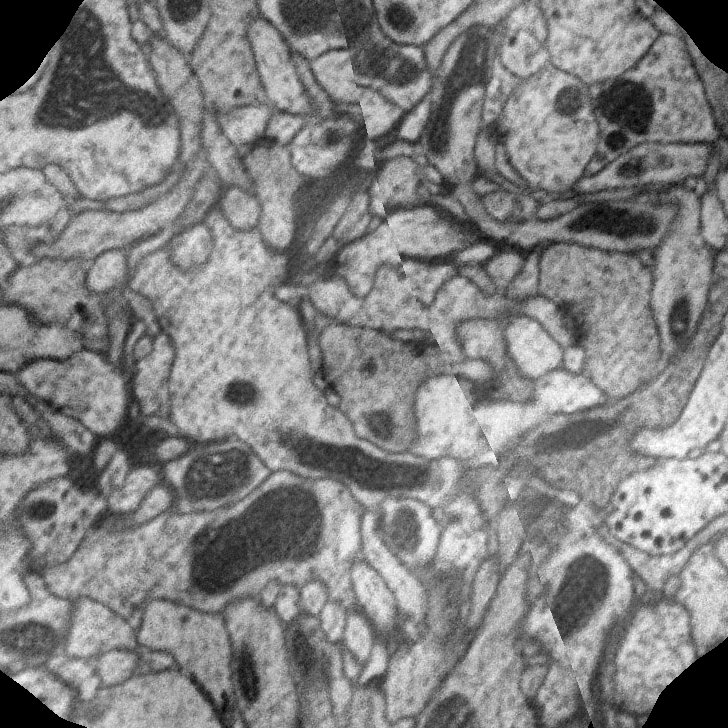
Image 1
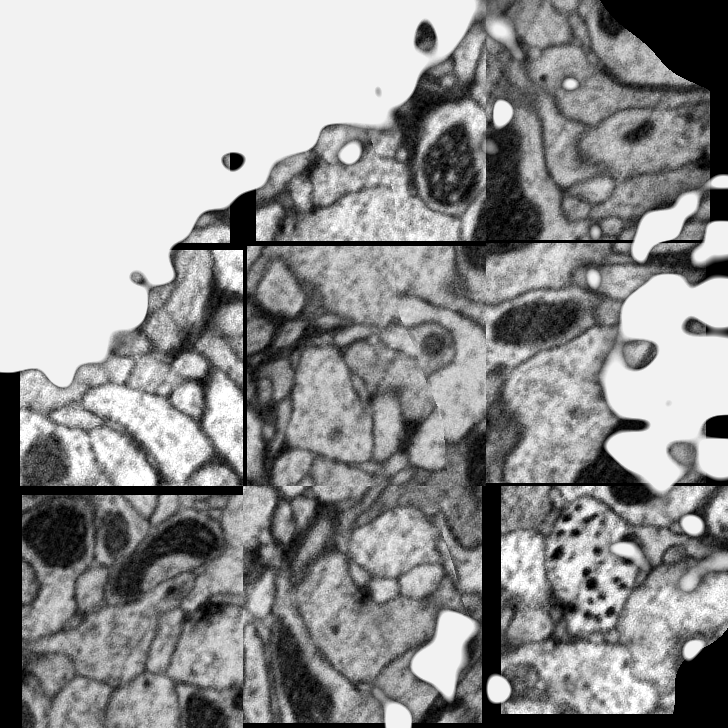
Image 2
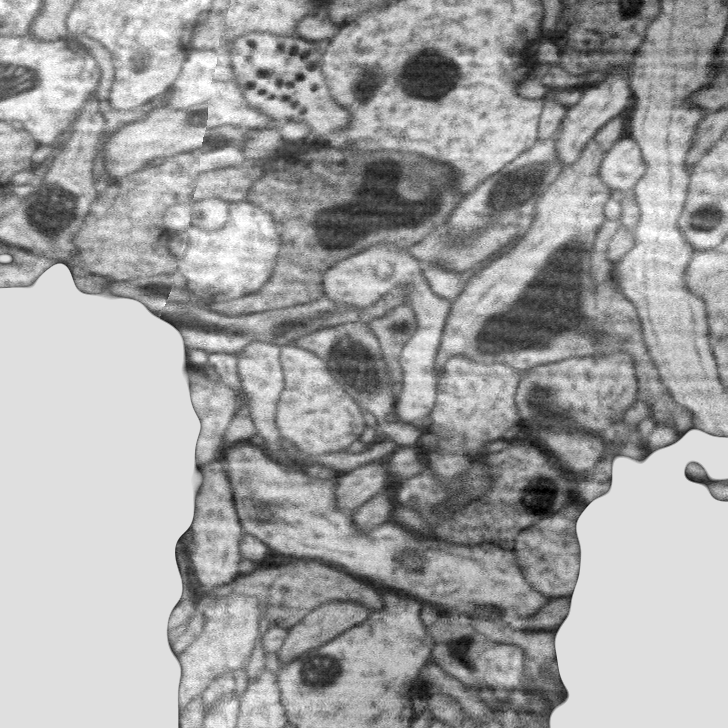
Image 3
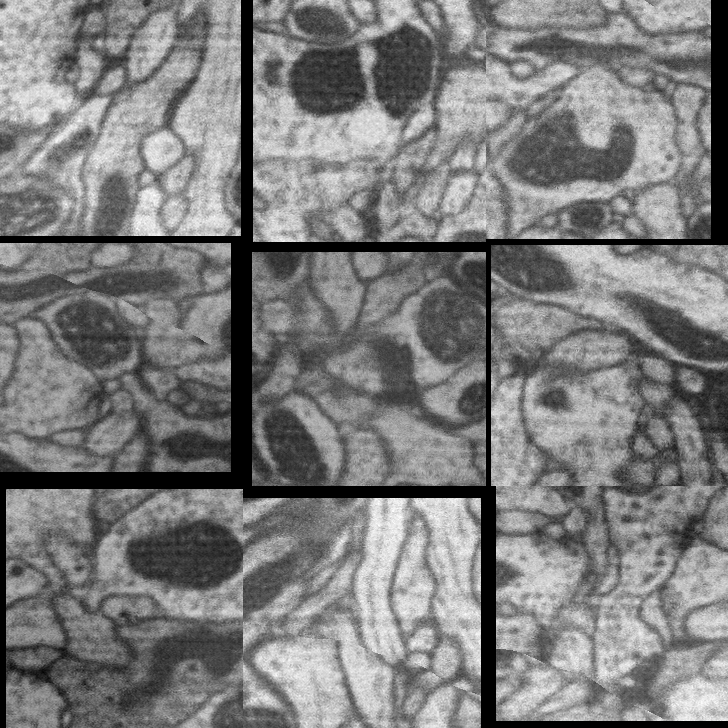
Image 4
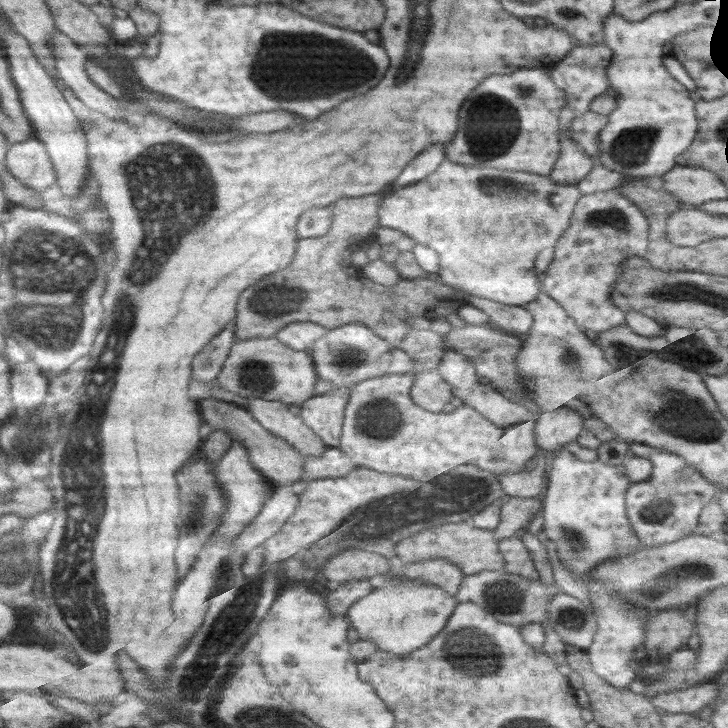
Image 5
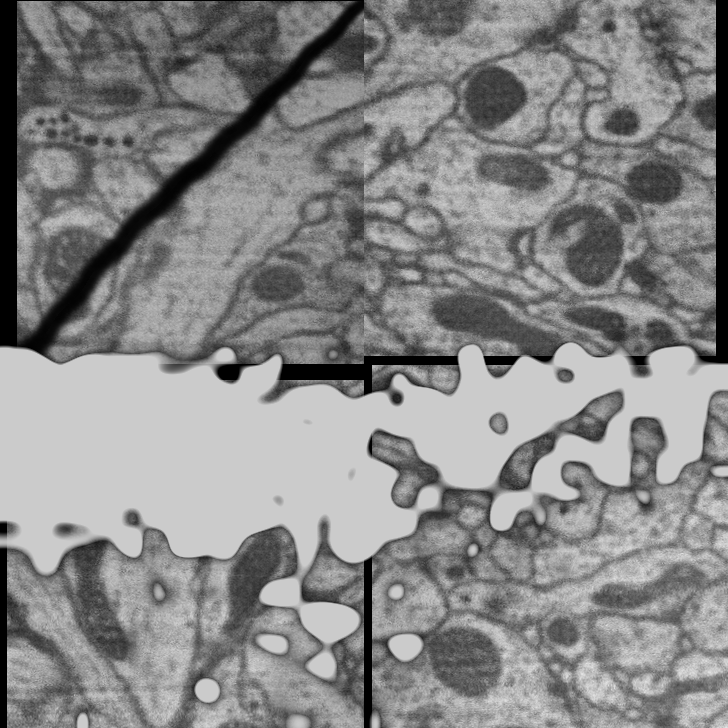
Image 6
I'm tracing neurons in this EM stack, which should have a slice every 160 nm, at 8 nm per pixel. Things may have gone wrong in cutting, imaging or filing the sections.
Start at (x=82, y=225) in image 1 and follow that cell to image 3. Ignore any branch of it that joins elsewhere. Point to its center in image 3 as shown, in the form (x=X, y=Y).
(x=302, y=586)

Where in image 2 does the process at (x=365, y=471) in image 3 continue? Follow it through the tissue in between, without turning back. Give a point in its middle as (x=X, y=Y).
(x=253, y=336)

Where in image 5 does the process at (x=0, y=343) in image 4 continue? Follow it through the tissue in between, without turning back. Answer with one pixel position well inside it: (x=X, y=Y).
(x=431, y=392)

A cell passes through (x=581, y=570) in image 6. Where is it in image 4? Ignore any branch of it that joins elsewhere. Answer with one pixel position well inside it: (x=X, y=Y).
(x=322, y=16)

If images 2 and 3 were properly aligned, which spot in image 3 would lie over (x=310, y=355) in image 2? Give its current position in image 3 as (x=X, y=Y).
(x=353, y=444)

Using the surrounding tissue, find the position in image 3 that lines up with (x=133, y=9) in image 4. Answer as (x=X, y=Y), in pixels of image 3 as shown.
(x=604, y=25)

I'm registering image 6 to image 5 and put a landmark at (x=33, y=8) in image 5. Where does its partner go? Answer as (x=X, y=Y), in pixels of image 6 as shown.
(x=74, y=7)

